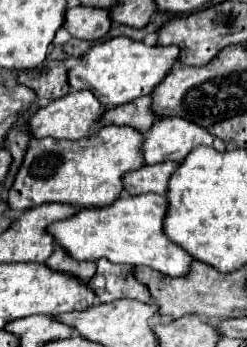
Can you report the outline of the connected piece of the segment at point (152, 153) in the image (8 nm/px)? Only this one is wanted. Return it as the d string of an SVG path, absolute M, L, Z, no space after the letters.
M161 118L155 120L145 134L141 150L145 164L159 164L165 160L181 162L197 146L211 146L219 152L225 150L225 142L205 128L187 122L185 118Z

